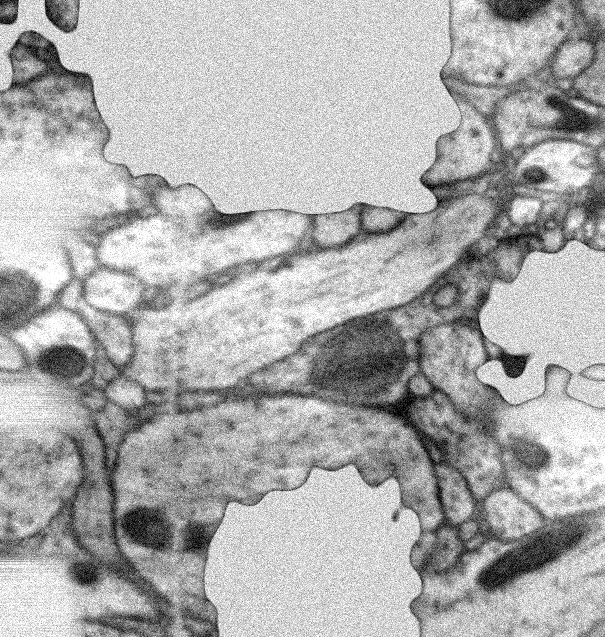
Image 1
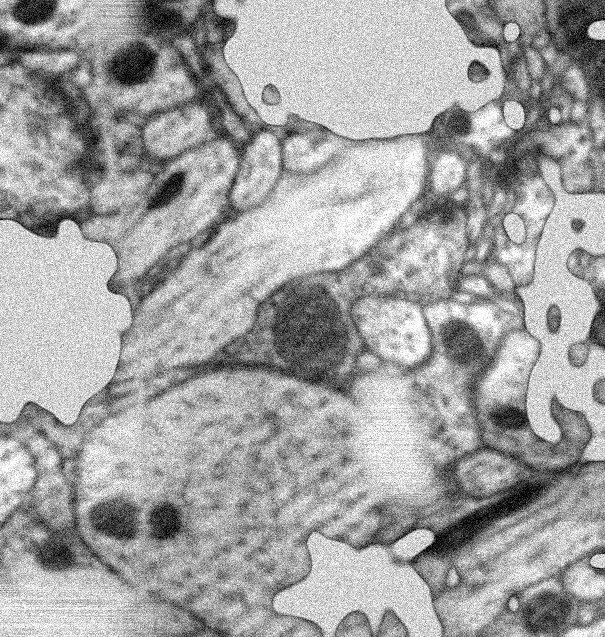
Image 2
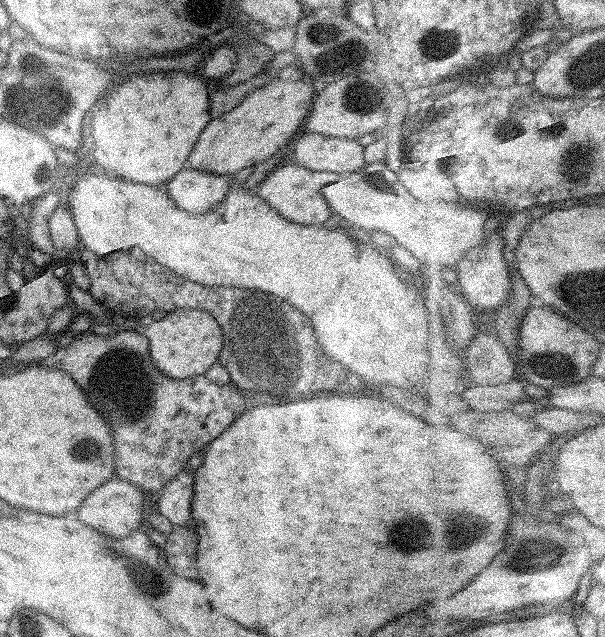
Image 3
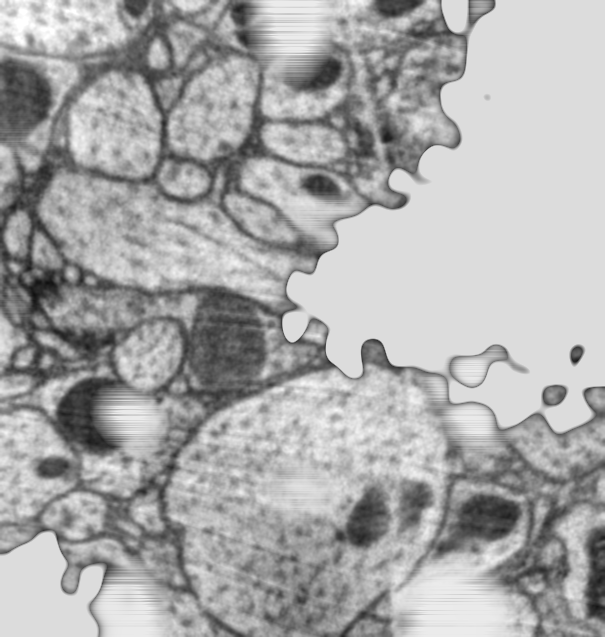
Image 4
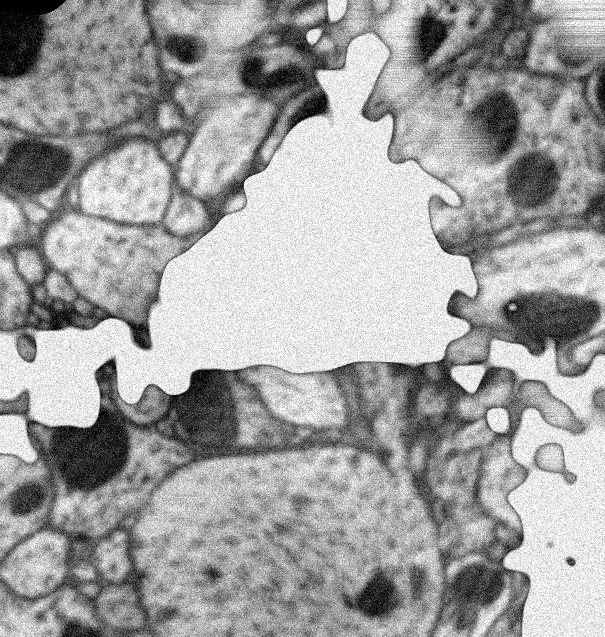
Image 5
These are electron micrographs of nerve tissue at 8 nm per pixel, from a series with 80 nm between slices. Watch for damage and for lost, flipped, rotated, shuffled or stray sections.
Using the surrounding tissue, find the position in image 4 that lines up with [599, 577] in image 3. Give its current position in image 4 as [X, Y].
[549, 538]

